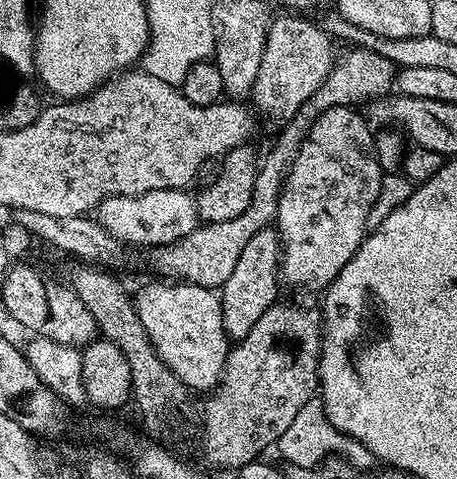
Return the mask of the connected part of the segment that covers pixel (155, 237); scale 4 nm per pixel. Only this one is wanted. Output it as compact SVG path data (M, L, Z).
M168 187L155 189L151 193L138 195L116 195L107 197L95 208L97 223L111 237L115 237L122 245L129 243L133 247L158 247L167 245L171 241L179 241L179 237L187 237L199 225L197 218L197 201L185 189Z

